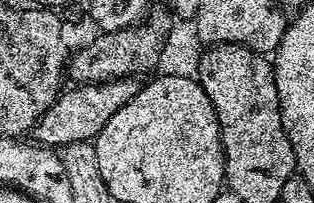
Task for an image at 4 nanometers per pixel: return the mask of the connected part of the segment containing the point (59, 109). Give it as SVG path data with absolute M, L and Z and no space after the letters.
M137 79L105 80L103 84L78 84L67 87L52 106L38 119L32 129L32 136L39 144L47 146L65 146L72 142L93 141L104 130L104 122L120 110L136 95L140 84Z

